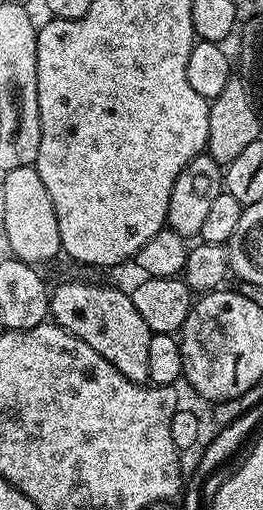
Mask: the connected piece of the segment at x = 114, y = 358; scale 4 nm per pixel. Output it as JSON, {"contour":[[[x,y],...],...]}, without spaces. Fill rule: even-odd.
{"contour":[[[64,281],[50,293],[50,317],[55,324],[90,343],[102,359],[114,363],[126,379],[141,383],[148,381],[148,348],[152,332],[138,315],[131,296],[112,285],[95,285],[92,281]]]}

